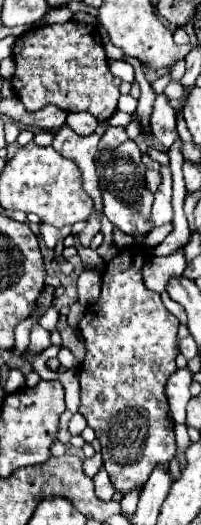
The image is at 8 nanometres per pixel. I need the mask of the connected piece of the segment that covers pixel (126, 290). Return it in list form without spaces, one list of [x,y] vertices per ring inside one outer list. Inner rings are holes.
[[[132,245],[122,249],[120,255],[104,267],[100,299],[86,309],[80,321],[80,335],[86,345],[86,357],[80,363],[80,413],[86,417],[88,427],[94,429],[96,439],[102,445],[104,469],[110,475],[114,489],[122,495],[142,489],[156,465],[168,467],[178,447],[174,439],[174,423],[168,417],[168,403],[164,387],[168,377],[178,369],[178,319],[164,307],[158,293],[152,293],[142,283],[142,267],[148,259],[148,251]]]

